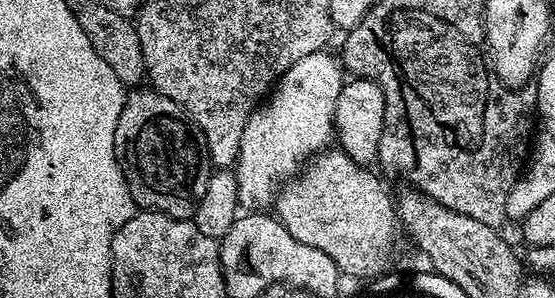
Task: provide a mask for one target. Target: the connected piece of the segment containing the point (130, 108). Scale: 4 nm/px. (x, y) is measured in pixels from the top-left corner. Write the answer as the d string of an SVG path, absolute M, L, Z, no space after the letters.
M133 88L124 98L122 115L118 115L118 127L114 127L114 147L124 177L128 180L130 195L141 210L165 213L171 217L195 218L196 204L202 195L206 195L206 183L213 175L214 166L208 155L204 132L191 119L186 119L179 105L157 89Z

